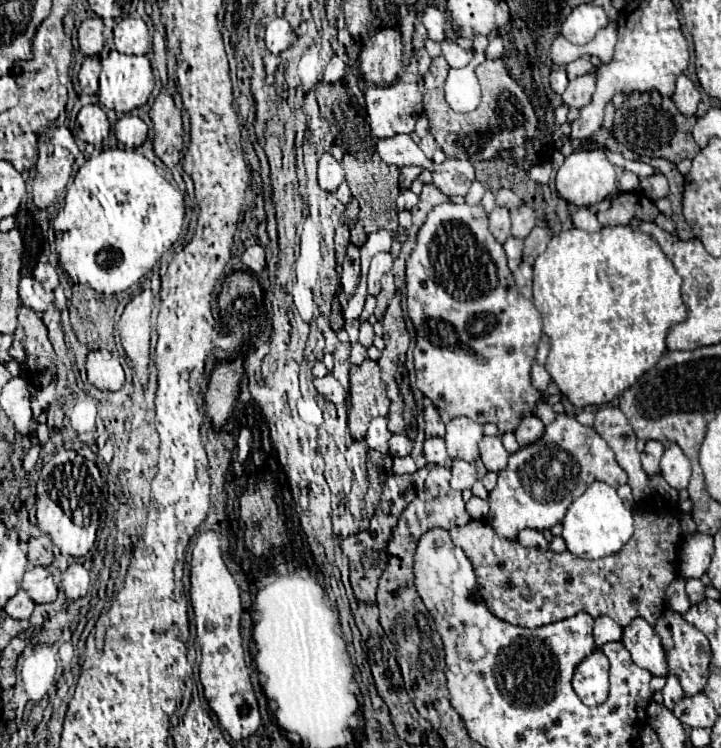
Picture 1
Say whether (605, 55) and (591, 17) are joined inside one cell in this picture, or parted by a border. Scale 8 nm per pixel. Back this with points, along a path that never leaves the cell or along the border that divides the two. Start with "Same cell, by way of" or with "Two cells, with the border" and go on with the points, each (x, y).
Two cells, with the border (581, 46), (587, 45), (592, 41), (596, 33), (608, 24), (609, 19)

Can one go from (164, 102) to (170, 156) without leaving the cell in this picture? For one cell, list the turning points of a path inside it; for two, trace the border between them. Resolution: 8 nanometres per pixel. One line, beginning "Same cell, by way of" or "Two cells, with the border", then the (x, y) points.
Same cell, by way of (164, 132)

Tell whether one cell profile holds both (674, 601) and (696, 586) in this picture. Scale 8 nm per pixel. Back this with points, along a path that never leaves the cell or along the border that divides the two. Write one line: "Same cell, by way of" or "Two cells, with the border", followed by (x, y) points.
Two cells, with the border (685, 582), (686, 593), (690, 598), (691, 604), (693, 604)

